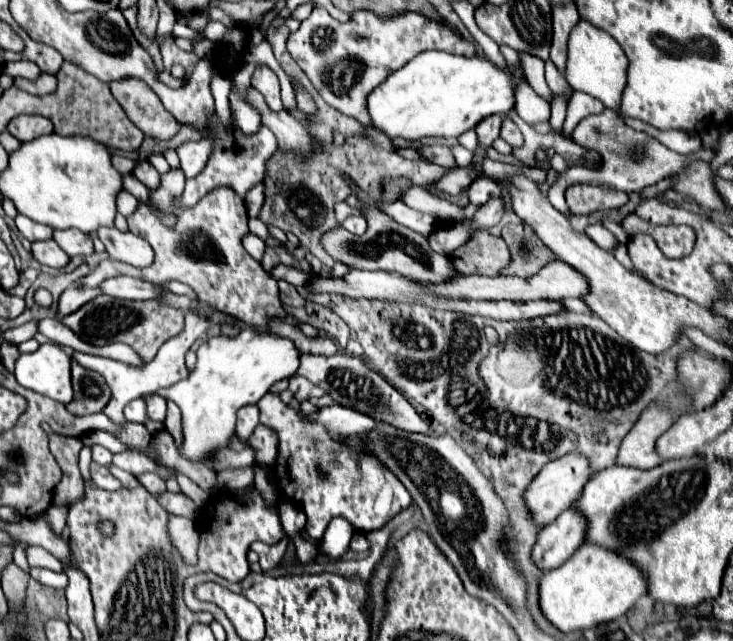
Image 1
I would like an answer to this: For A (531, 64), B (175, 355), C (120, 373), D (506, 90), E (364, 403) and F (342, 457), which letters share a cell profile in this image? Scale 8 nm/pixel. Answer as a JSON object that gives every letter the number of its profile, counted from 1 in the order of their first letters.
{"A":1,"B":2,"C":2,"D":3,"E":4,"F":5}

